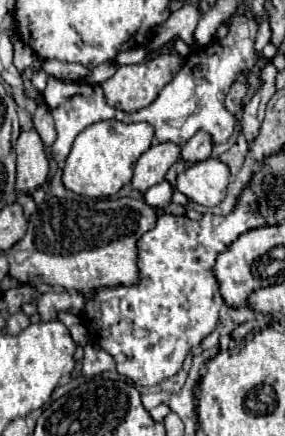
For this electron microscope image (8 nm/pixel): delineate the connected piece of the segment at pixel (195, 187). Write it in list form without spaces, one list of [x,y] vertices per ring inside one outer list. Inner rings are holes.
[[[213,157],[191,165],[177,177],[177,191],[205,207],[219,205],[227,195],[227,185],[229,167]]]

